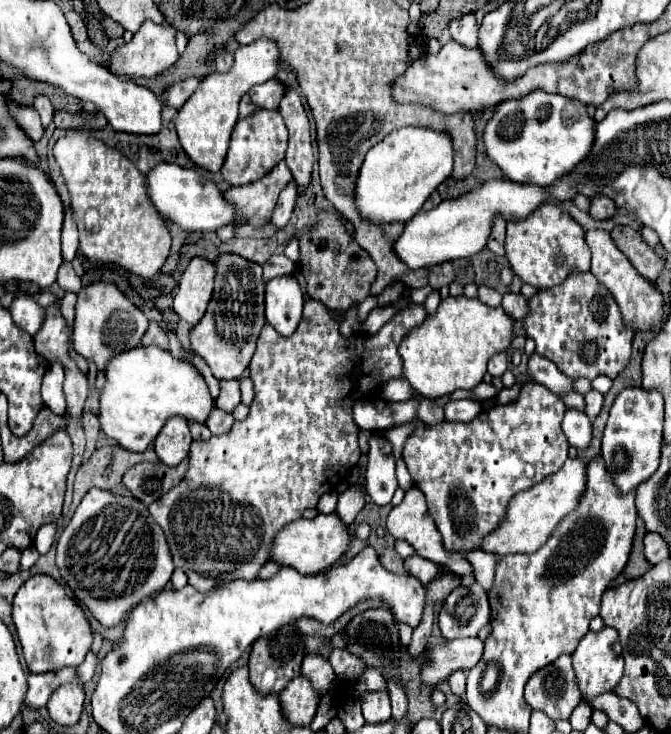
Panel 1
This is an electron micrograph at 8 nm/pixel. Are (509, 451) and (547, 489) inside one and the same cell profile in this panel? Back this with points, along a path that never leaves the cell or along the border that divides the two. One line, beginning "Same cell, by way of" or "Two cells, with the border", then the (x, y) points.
Two cells, with the border (485, 540), (486, 536), (492, 534), (506, 519), (510, 502), (520, 492), (533, 488), (538, 482), (545, 480), (546, 476), (557, 472), (569, 458)

